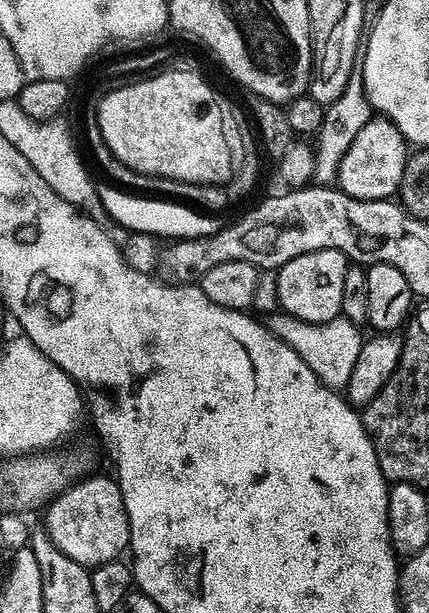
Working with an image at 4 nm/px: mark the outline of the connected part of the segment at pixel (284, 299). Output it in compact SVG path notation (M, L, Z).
M319 248L286 262L274 276L279 307L287 315L305 320L308 324L330 322L335 316L341 315L342 282L346 282L349 266L348 257L333 248Z

